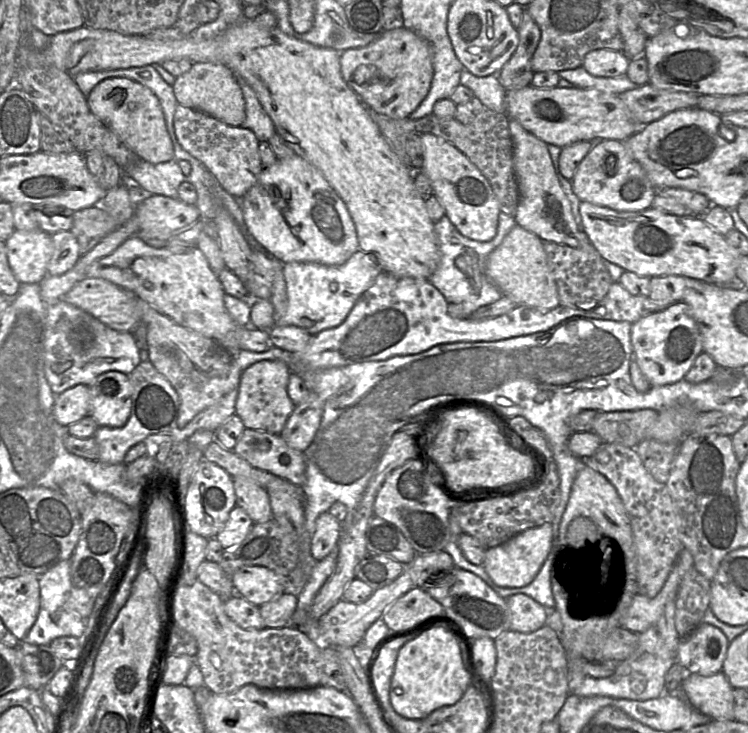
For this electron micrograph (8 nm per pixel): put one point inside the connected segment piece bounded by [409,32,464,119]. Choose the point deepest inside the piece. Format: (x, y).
(447, 67)

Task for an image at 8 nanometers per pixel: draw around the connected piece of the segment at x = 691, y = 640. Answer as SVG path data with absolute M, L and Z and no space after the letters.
M701 623L686 638L682 638L676 653L676 662L685 668L687 674L709 676L720 672L729 647L726 635L717 627Z

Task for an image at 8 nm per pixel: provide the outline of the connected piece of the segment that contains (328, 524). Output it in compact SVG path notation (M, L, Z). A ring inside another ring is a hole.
M329 511L318 516L311 538L311 554L316 561L325 558L337 545L341 526L342 523Z

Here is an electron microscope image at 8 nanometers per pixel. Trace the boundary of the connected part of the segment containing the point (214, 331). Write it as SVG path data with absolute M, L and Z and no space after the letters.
M132 236L125 240L110 255L93 262L87 268L86 278L102 278L125 290L129 290L175 323L217 342L229 332L242 327L239 350L265 352L274 346L270 340L269 331L262 331L251 325L238 326L233 321L224 306L225 292L218 280L217 273L210 268L207 258L202 251L190 243L171 241L168 246L156 248L147 244L141 238Z

